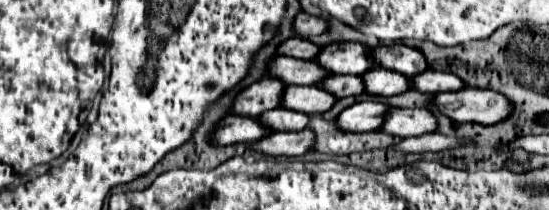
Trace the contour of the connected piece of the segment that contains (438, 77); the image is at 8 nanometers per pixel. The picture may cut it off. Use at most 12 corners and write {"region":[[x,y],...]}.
{"region":[[425,71],[413,77],[421,93],[447,93],[467,87],[453,73]]}

